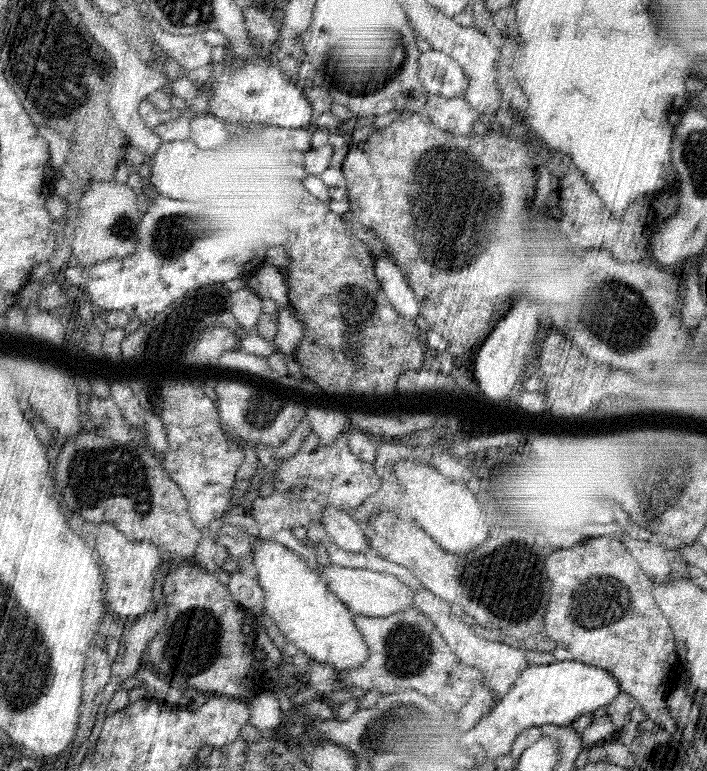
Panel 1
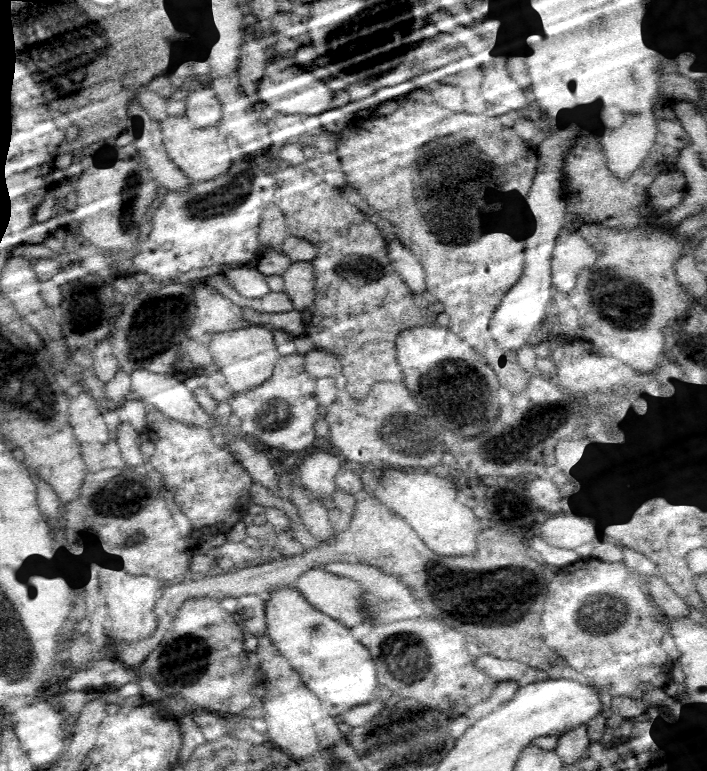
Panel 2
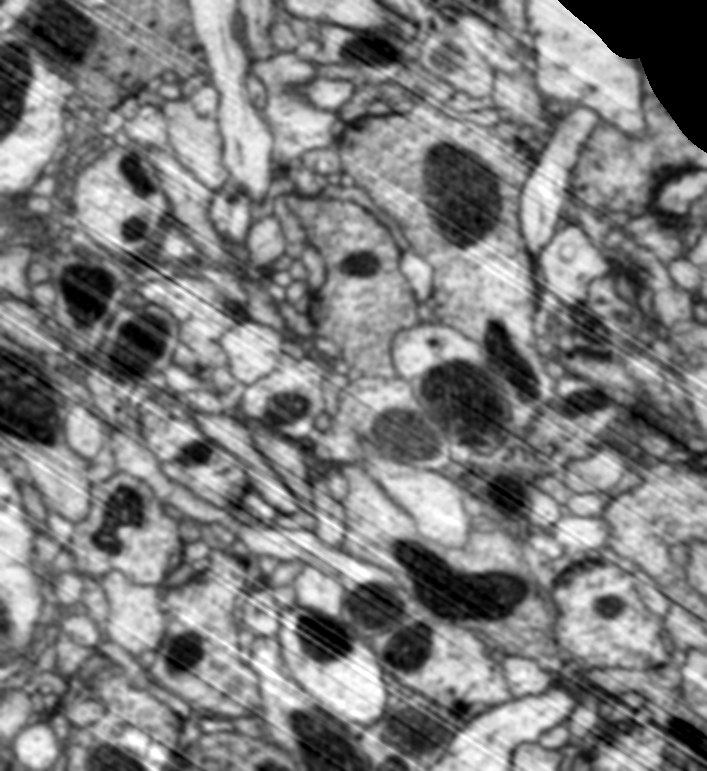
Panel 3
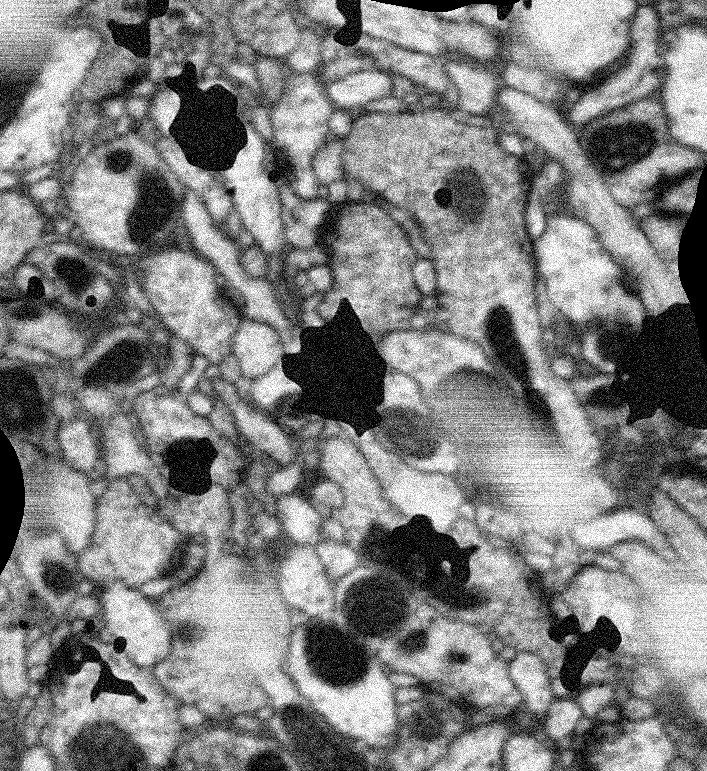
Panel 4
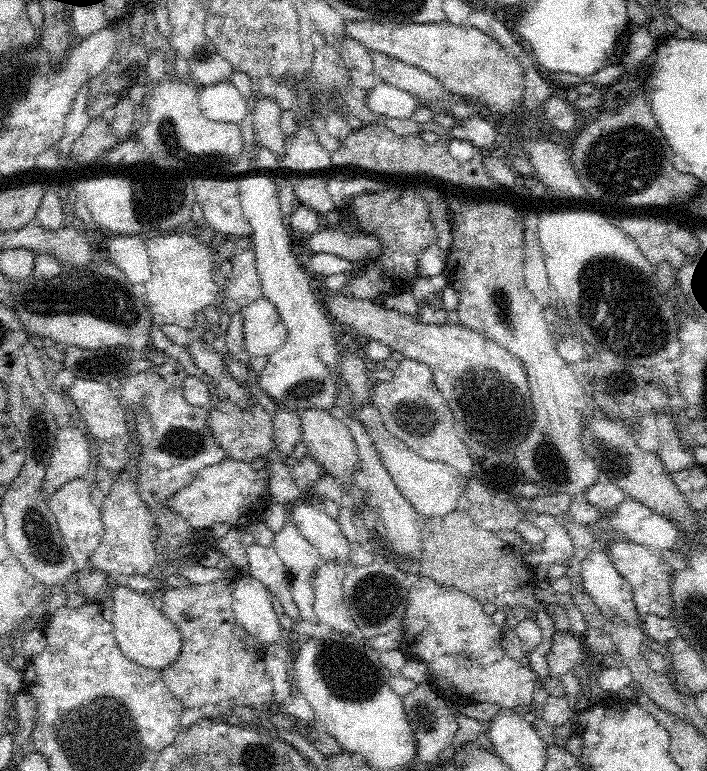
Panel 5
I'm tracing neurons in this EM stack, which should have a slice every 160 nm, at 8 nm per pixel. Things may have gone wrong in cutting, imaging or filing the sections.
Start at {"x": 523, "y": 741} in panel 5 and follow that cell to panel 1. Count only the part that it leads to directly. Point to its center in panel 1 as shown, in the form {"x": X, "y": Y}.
{"x": 539, "y": 761}

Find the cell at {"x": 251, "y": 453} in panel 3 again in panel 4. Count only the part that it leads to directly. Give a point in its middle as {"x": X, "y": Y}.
{"x": 298, "y": 519}

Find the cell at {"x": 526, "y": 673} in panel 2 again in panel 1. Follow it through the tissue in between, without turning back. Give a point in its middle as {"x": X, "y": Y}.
{"x": 501, "y": 666}

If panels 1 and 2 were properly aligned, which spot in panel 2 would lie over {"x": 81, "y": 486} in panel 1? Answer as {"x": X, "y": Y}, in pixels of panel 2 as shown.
{"x": 78, "y": 515}

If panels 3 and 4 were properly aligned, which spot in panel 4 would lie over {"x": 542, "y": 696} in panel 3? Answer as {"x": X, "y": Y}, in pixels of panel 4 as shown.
{"x": 542, "y": 696}

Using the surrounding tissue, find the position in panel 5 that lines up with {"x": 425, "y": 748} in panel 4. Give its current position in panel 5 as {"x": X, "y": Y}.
{"x": 425, "y": 745}

